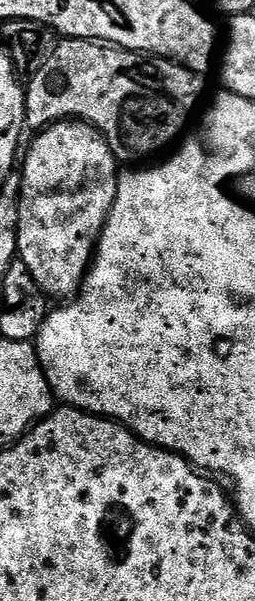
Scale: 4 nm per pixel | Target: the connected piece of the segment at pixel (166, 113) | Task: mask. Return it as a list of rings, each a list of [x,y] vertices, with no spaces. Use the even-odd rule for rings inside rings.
[[[68,37],[55,44],[52,55],[48,55],[48,63],[44,63],[40,71],[29,74],[25,82],[26,129],[41,131],[57,121],[85,121],[102,134],[119,162],[150,163],[161,158],[167,152],[165,149],[170,144],[173,146],[187,132],[186,124],[189,123],[190,112],[194,109],[194,81],[195,74],[164,57],[129,53],[127,49],[100,41]]]

